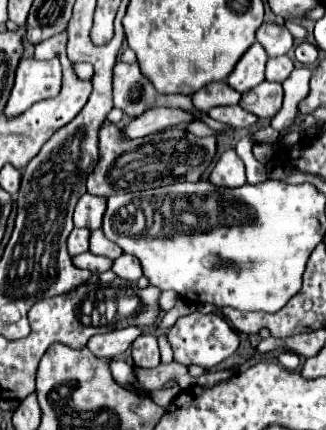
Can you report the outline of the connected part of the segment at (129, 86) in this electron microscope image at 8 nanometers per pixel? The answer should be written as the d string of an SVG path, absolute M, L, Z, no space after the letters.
M118 61L118 65L114 67L112 91L114 91L114 107L118 107L120 111L124 111L124 115L128 115L128 117L138 117L138 115L142 115L144 111L148 111L148 109L152 109L152 107L172 107L172 109L182 109L182 111L190 113L194 121L202 121L202 123L206 123L206 125L208 125L210 129L214 129L214 131L222 131L229 127L226 124L210 119L204 111L196 109L190 95L162 95L162 93L158 93L158 91L154 89L154 85L150 83L150 79L148 79L146 75L142 75L138 63Z

